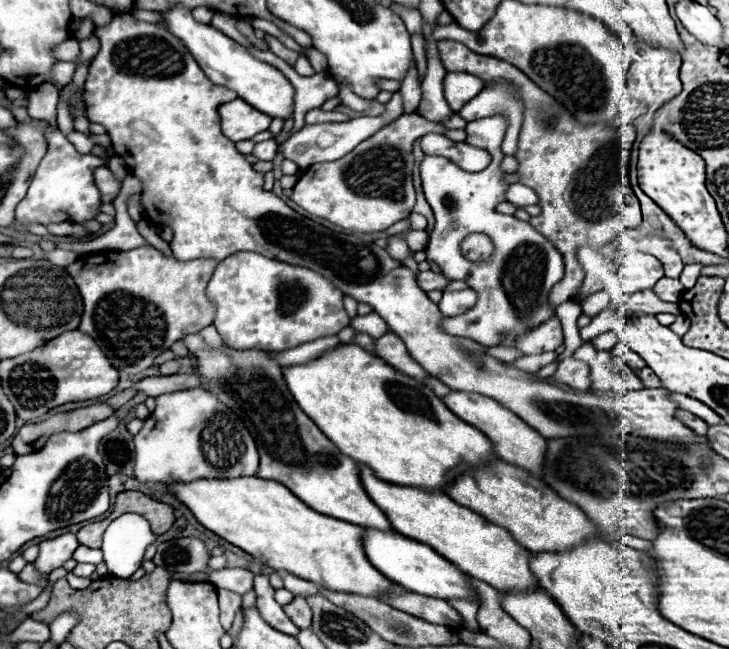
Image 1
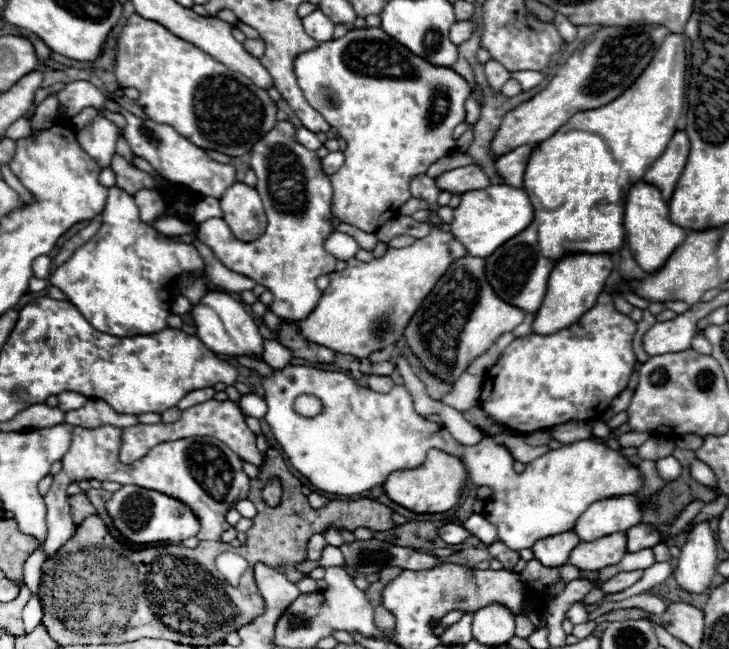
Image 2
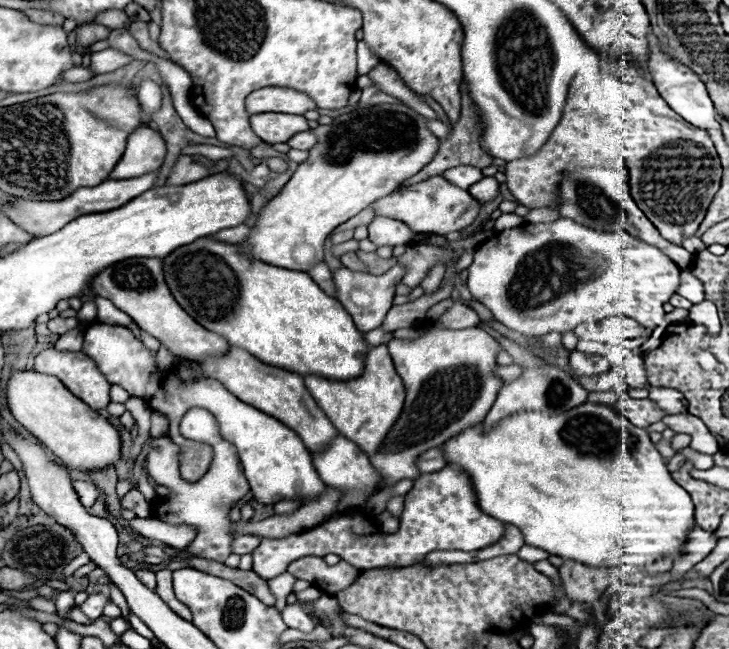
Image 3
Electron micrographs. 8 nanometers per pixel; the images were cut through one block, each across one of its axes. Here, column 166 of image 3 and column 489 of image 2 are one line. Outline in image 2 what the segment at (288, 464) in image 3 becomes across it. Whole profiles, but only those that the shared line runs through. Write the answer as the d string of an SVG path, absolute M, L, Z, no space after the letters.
M602 292L596 300L596 306L570 328L560 330L552 336L528 334L524 338L516 338L510 346L506 346L498 362L484 376L480 408L488 414L490 420L516 432L534 432L540 428L564 424L568 420L598 418L604 414L608 404L628 386L636 360L632 350L634 332L636 322L626 314L616 312L612 296L608 292Z

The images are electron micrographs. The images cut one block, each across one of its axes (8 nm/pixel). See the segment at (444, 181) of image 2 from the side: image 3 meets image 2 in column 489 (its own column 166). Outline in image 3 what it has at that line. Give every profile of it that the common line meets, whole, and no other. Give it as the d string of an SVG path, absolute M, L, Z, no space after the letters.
M180 156L166 180L166 186L180 186L180 184L190 184L190 182L196 182L204 176L212 174L210 170L206 170L204 166L200 164L194 164L190 156Z

